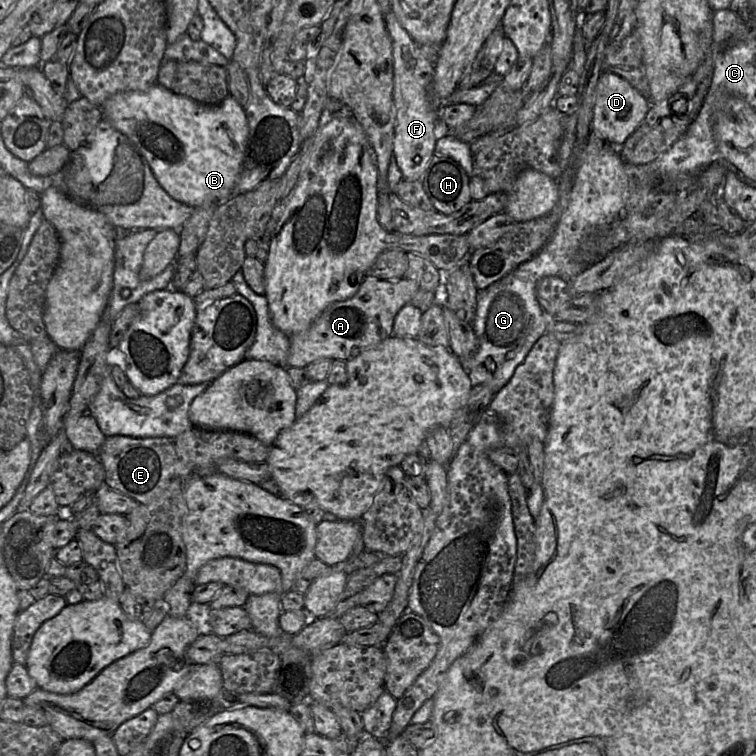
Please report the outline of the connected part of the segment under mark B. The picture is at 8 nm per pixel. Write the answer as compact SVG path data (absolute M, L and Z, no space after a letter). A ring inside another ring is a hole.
M155 83L144 91L118 92L101 107L111 125L132 140L145 156L161 187L175 200L194 208L218 206L236 192L249 128L245 109L232 96L214 105L206 105Z

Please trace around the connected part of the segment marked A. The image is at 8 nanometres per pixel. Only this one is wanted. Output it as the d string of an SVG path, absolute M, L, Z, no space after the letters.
M366 276L353 297L331 303L308 329L289 337L287 366L305 368L320 358L348 361L359 351L375 347L393 335L397 313L404 305L411 303L418 291L418 284L406 277L379 280Z

